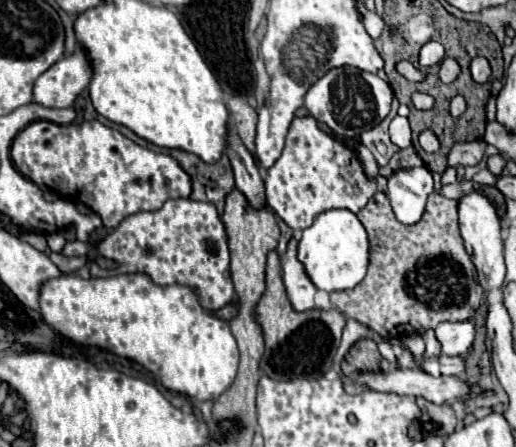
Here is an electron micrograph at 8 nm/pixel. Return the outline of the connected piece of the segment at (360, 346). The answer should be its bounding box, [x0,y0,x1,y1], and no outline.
[341,338,389,376]

